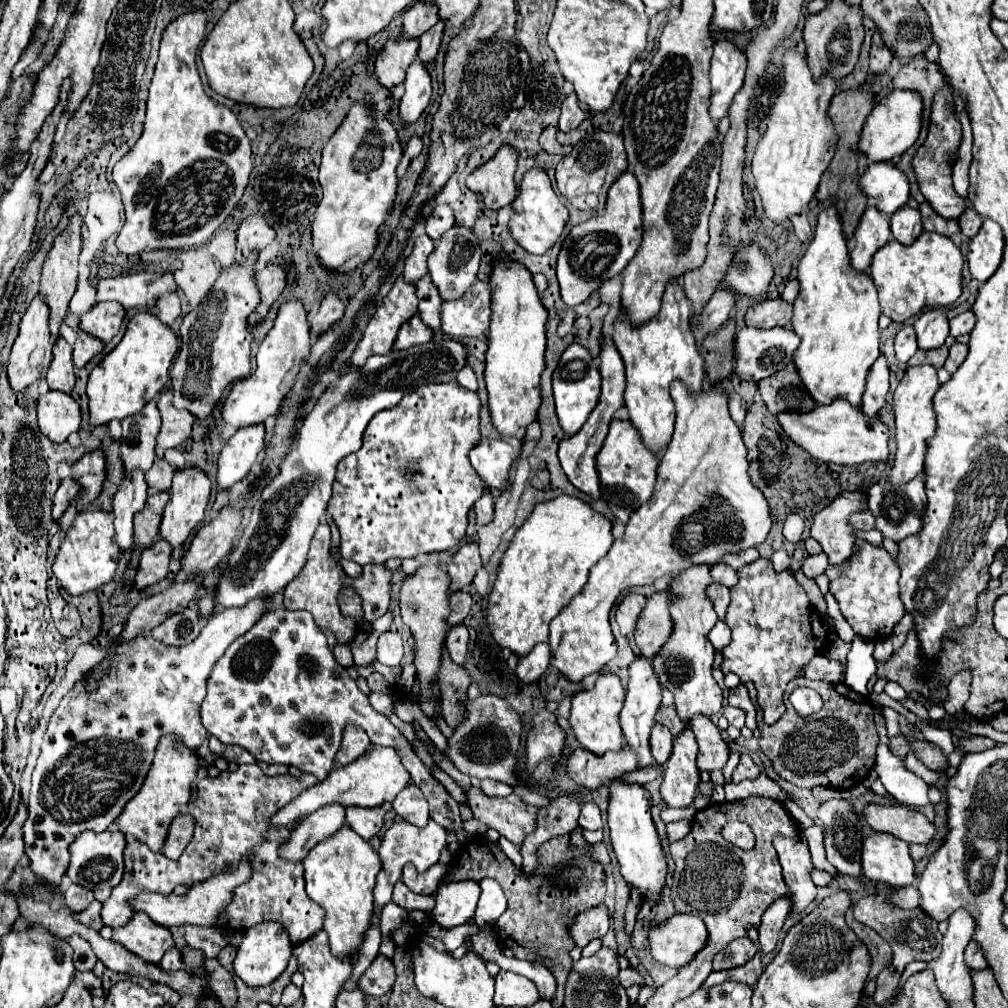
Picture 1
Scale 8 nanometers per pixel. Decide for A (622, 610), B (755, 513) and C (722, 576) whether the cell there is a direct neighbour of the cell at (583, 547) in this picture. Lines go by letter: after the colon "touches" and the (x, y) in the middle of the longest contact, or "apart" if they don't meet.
A: apart
B: touches (578, 592)
C: apart

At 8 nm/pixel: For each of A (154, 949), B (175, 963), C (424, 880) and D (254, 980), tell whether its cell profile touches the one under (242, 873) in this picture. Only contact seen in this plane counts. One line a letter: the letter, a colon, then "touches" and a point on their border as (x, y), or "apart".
A: touches (152, 919)
B: apart
C: apart
D: apart

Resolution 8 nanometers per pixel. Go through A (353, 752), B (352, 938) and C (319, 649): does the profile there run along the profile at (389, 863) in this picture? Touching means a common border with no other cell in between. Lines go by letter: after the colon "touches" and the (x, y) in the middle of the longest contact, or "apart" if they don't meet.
A: apart
B: touches (377, 875)
C: touches (438, 823)

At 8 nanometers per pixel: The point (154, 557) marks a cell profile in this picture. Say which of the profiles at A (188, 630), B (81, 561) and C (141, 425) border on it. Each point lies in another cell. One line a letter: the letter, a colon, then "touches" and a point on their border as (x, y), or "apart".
A: apart
B: apart
C: apart

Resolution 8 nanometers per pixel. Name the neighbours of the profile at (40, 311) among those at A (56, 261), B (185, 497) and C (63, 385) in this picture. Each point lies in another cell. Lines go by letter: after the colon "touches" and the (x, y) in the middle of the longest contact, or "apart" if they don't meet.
A: touches (49, 314)
B: apart
C: touches (51, 359)

